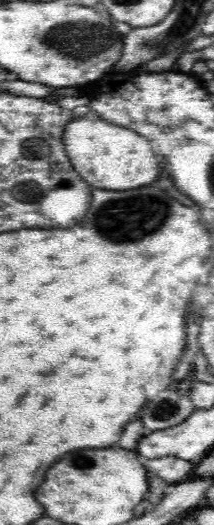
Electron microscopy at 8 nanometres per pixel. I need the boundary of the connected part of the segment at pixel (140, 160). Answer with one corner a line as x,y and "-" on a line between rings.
89,116
72,118
62,136
66,155
79,176
95,188
129,190
159,179
151,142
134,130

